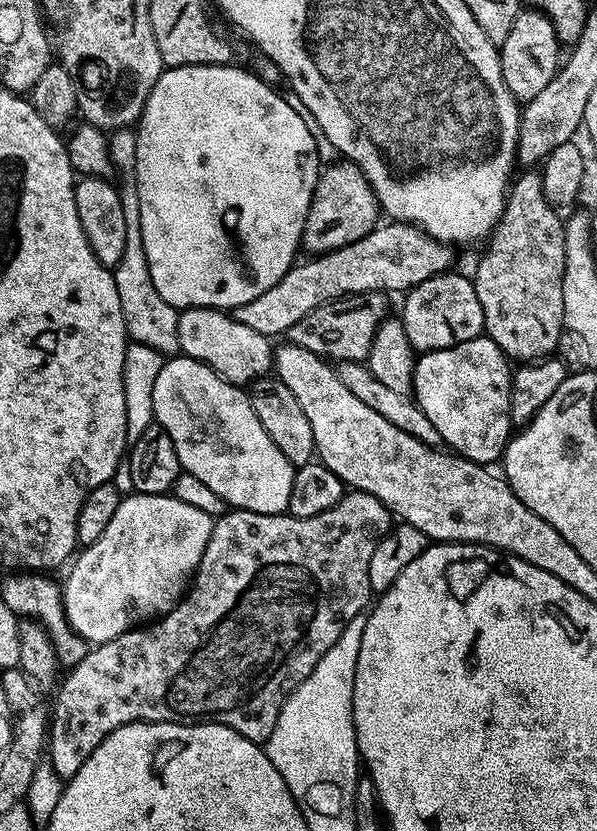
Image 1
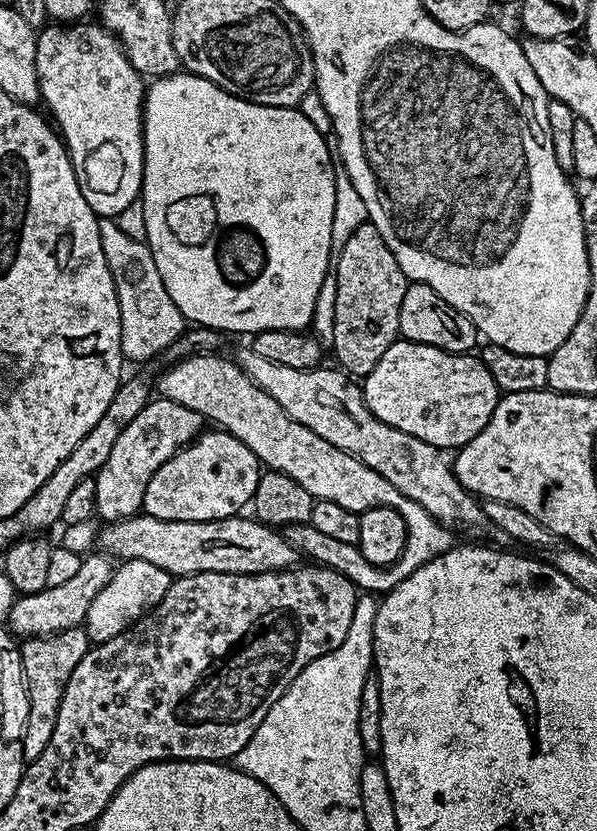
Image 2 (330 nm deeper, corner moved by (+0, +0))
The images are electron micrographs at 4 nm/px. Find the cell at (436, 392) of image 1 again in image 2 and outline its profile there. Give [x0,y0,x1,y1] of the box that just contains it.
[362,338,502,450]

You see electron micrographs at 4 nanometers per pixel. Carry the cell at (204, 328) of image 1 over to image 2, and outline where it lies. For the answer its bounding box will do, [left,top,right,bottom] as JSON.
[154,354,454,594]

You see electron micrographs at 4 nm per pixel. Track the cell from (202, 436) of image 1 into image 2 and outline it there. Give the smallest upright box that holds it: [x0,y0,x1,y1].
[96,398,206,522]

